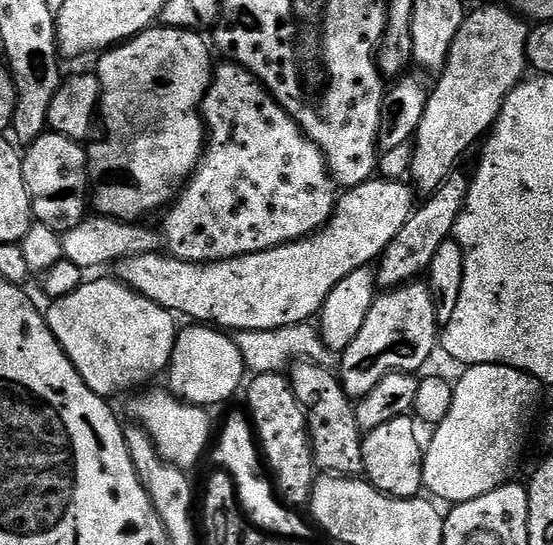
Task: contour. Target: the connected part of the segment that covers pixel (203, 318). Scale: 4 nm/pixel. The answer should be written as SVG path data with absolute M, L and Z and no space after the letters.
M373 179L358 187L339 194L336 210L324 224L324 228L304 237L273 249L251 253L245 257L235 257L229 261L213 261L211 265L195 265L189 261L179 261L176 257L157 251L146 255L134 255L115 262L115 276L129 289L136 290L155 305L179 315L192 317L193 322L209 327L219 327L224 331L242 329L281 329L287 325L303 325L311 322L324 306L326 295L350 271L371 266L392 242L394 235L406 227L414 208L414 189L404 181Z

